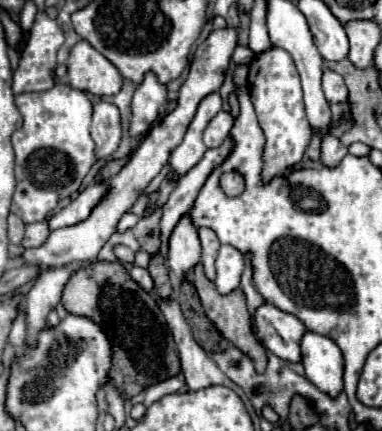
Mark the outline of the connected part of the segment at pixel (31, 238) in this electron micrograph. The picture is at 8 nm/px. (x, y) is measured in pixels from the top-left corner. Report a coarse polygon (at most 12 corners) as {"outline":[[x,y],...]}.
{"outline":[[47,220],[25,226],[25,248],[39,248],[49,238]]}

